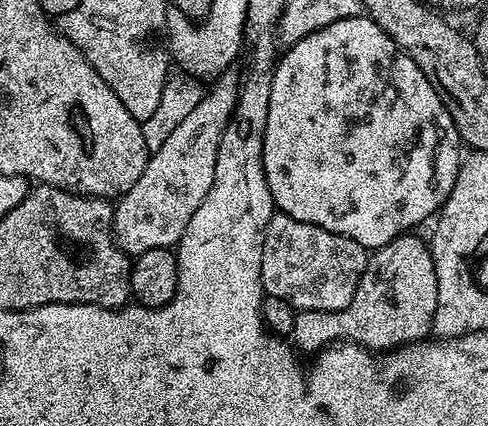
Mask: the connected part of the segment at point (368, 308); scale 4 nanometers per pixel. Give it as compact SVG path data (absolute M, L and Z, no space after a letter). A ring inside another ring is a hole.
M406 233L392 239L387 245L376 248L368 256L365 272L355 289L351 303L338 311L299 311L293 316L291 343L298 352L316 353L331 343L348 341L367 347L374 353L388 353L406 343L416 343L433 330L433 314L437 304L437 282L435 265L429 252L428 242L417 233Z

